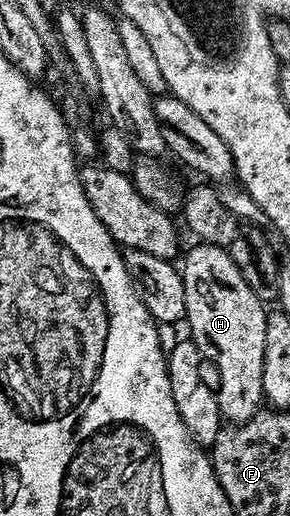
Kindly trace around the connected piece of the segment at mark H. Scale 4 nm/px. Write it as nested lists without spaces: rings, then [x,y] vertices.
[[[195,243],[187,253],[181,272],[184,277],[184,293],[187,309],[184,322],[189,323],[188,338],[199,349],[202,360],[213,362],[217,370],[217,379],[221,387],[216,388],[217,403],[221,406],[222,420],[230,424],[246,423],[262,406],[263,396],[263,349],[264,325],[267,314],[266,304],[257,295],[257,291],[247,285],[235,261],[226,248],[210,243]]]

